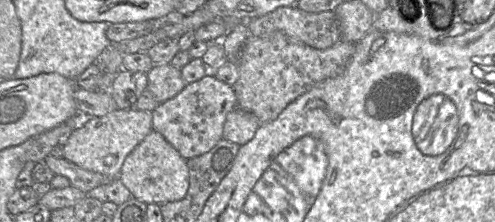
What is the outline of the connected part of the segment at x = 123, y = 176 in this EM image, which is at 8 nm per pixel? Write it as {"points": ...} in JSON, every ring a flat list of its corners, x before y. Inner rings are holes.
{"points":[[152,130,125,158,118,178,132,197,146,204,181,200,189,187,187,160,159,132]]}

